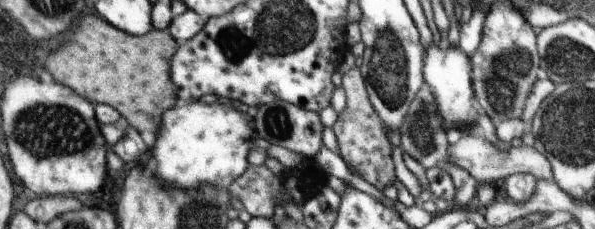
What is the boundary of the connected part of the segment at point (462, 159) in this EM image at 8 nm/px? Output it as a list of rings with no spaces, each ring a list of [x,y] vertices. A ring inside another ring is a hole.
[[[470,135],[461,137],[454,144],[449,144],[447,153],[457,167],[469,171],[478,182],[482,183],[494,184],[497,179],[507,179],[513,174],[520,177],[524,174],[531,174],[542,180],[551,179],[553,175],[552,165],[546,156],[541,155],[534,147],[525,145],[521,147],[511,146],[511,149],[501,151],[490,141],[487,141],[487,138]]]

